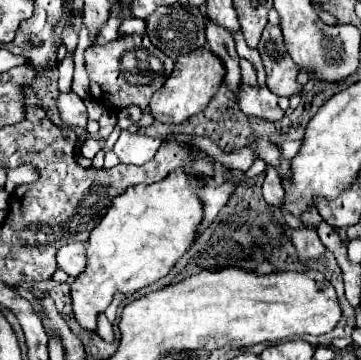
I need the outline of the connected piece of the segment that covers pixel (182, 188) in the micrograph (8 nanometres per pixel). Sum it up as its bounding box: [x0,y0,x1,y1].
[71,171,205,331]

